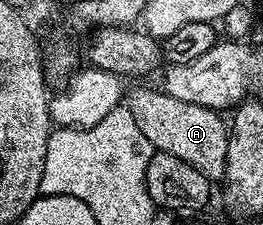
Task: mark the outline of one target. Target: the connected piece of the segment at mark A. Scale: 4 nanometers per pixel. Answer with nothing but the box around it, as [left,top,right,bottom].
[125,89,229,183]

